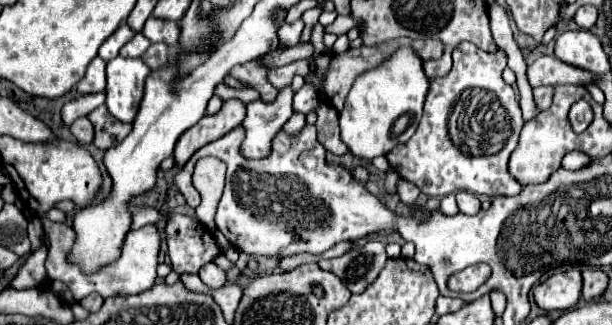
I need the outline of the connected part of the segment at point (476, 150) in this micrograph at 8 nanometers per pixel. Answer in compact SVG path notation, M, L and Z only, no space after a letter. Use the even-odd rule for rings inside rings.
M460 43L460 45L454 49L454 65L452 65L450 73L444 75L444 77L436 77L436 79L430 81L430 89L428 89L426 103L424 103L422 121L420 121L416 133L414 133L404 145L394 147L394 149L386 155L388 161L390 161L390 165L392 165L392 169L396 169L402 179L406 179L406 181L418 185L418 189L420 189L424 195L428 195L428 197L444 197L444 195L458 193L458 191L468 191L468 193L474 193L474 195L492 195L492 197L496 197L496 195L518 195L518 193L522 191L522 185L508 173L508 157L510 157L510 153L514 151L514 147L518 145L518 137L520 137L520 131L522 131L524 121L522 121L522 113L520 113L520 107L518 107L518 101L516 101L516 97L514 97L512 87L506 85L504 79L502 79L504 67L506 67L506 53L504 53L504 51L486 53L486 51L480 51L480 49L478 49L476 45L472 45L472 43ZM488 149L500 149L500 151L496 151L496 153L492 153L492 155L486 155Z

